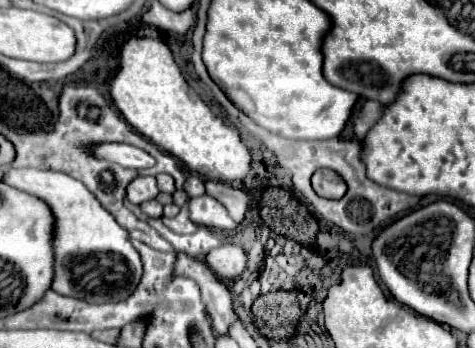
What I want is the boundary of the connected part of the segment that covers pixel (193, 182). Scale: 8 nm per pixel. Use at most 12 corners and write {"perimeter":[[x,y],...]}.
{"perimeter":[[190,175],[184,191],[190,197],[204,195],[204,181],[198,175]]}

